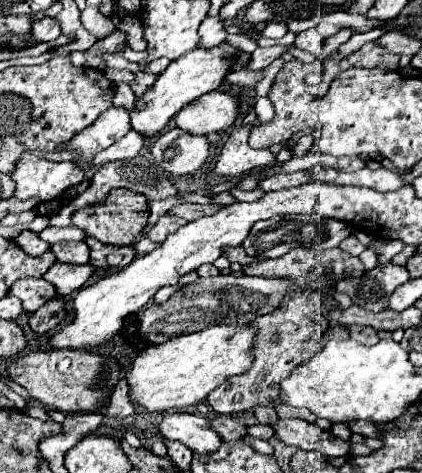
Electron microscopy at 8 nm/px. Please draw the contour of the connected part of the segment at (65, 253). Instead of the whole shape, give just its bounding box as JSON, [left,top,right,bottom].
[50,241,90,265]

